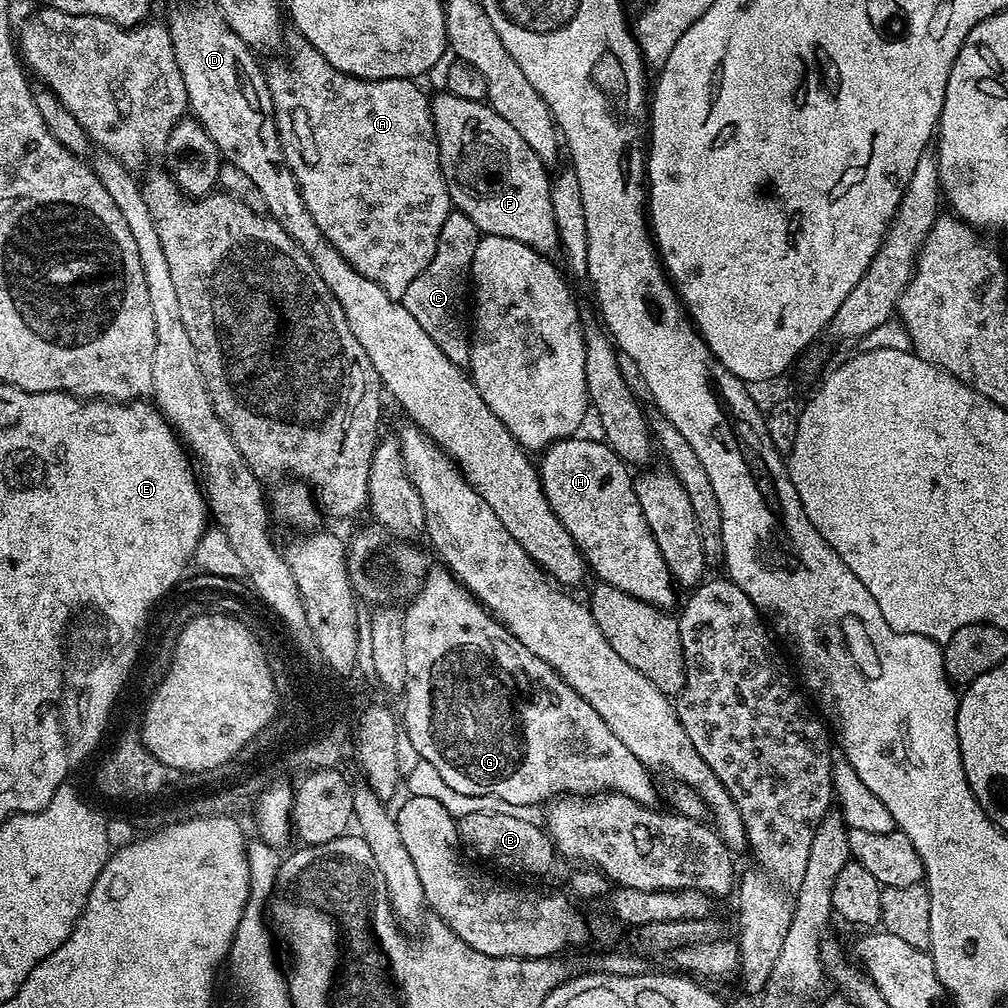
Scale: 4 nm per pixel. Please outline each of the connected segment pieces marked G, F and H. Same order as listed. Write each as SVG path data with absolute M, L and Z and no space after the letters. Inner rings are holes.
M429 567L428 573L424 576L424 583L420 585L420 591L412 597L402 612L406 662L405 686L402 693L402 700L404 700L402 732L405 737L408 735L413 750L417 752L415 755L425 760L434 770L438 770L442 782L446 782L450 790L471 796L497 796L499 800L506 802L513 809L518 806L539 806L543 800L551 802L565 794L593 797L610 792L620 792L623 796L634 798L634 802L639 804L655 805L656 796L658 800L658 784L652 781L653 773L648 765L634 758L634 754L630 754L630 750L622 746L618 734L614 734L614 730L610 730L610 726L602 722L598 710L594 710L590 702L582 699L545 660L530 654L530 650L526 650L526 646L522 646L522 642L518 642L518 638L514 638L514 634L510 634L510 630L495 619L492 613L448 571L447 567L439 567Z
M441 90L437 96L431 97L430 103L440 165L453 209L466 214L466 218L470 218L470 222L474 222L485 236L514 238L514 242L522 242L535 252L552 254L552 251L557 251L560 239L554 222L549 169L535 150L526 146L526 138L522 138L522 134L518 134L518 130L514 130L514 126L510 126L510 122L506 122L506 118L502 118L502 114L495 112L485 101L458 98L458 94Z
M583 436L568 437L559 440L545 449L538 462L538 471L542 490L550 502L550 510L566 526L570 538L584 555L585 565L597 572L599 579L605 584L614 586L634 598L655 608L675 609L677 585L672 579L670 570L658 550L658 542L654 542L654 534L650 534L650 526L646 526L646 514L642 514L642 506L638 506L638 494L634 494L632 485L634 476L629 465L618 458L609 445L602 440L590 440Z

